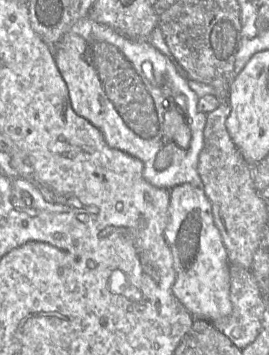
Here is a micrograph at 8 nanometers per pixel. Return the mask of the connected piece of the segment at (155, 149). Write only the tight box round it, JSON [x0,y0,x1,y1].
[53,16,207,191]

